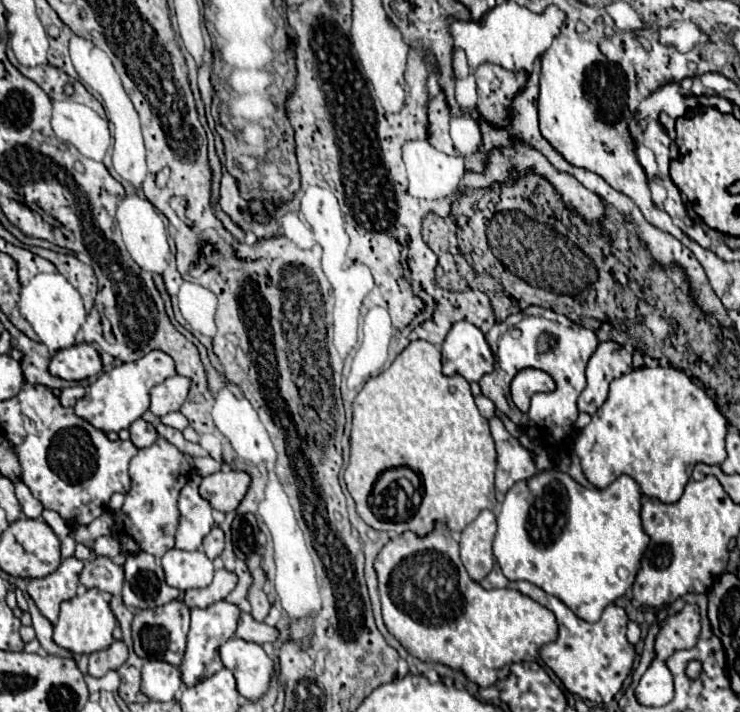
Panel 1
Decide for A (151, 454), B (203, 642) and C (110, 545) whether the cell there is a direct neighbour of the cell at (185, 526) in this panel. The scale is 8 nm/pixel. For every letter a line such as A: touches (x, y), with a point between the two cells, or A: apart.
A: touches (179, 509)
B: apart
C: apart

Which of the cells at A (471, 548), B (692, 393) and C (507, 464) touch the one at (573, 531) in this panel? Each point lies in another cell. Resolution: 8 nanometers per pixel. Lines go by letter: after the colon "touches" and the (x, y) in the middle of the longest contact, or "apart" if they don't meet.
A: touches (494, 537)
B: touches (618, 477)
C: touches (513, 485)

